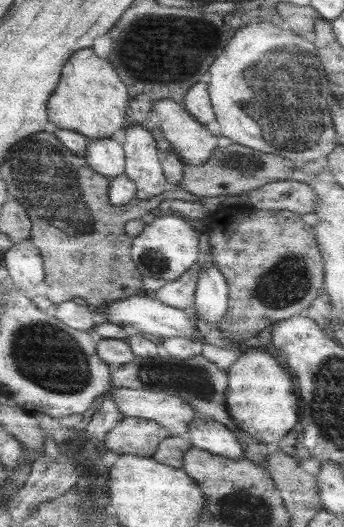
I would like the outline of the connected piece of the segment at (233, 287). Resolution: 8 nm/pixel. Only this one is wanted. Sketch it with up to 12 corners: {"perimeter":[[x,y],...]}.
{"perimeter":[[301,215],[205,219],[229,287],[217,325],[245,341],[313,305],[323,255]]}

